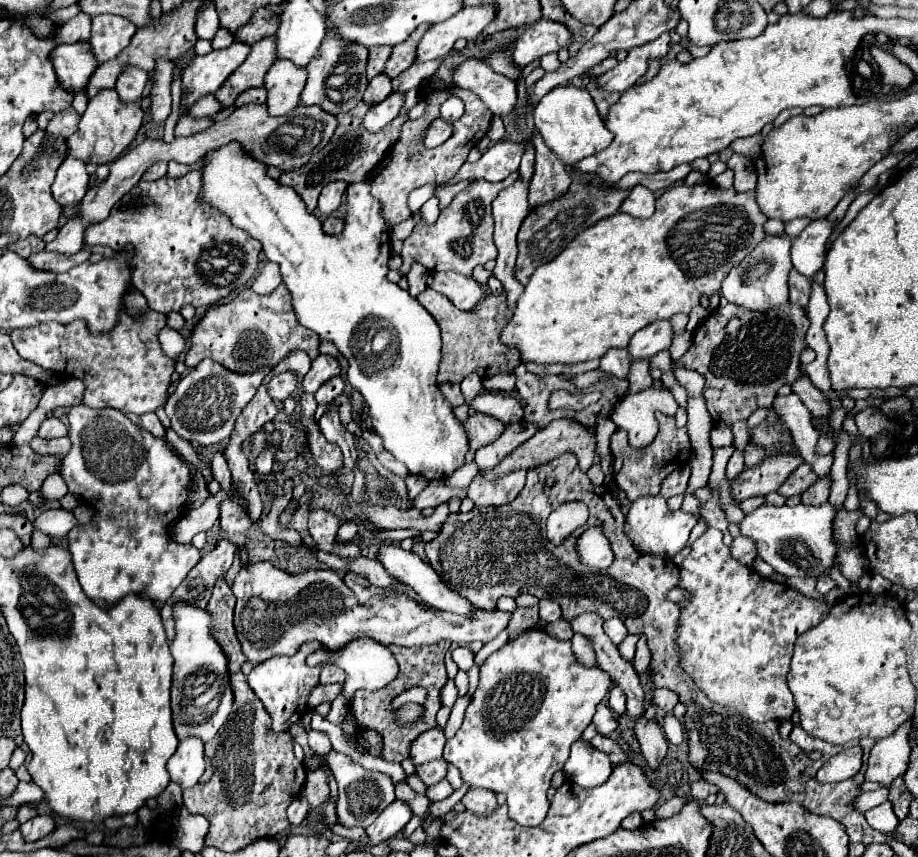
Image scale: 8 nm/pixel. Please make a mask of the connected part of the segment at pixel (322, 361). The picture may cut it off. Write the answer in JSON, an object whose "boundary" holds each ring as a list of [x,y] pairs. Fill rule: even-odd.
{"boundary":[[[318,355],[312,361],[310,371],[302,379],[302,385],[304,385],[306,393],[316,393],[320,385],[324,385],[328,379],[332,379],[336,375],[340,375],[340,363],[338,363],[338,359],[330,357],[330,355]]]}

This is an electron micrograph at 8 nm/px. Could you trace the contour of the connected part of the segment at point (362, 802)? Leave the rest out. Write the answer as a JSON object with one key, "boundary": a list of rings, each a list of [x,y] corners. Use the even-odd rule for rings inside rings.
{"boundary":[[[330,751],[328,755],[322,755],[322,757],[330,765],[334,777],[338,781],[338,821],[342,827],[366,829],[380,815],[380,811],[396,799],[394,785],[388,775],[366,771],[360,765],[352,763],[344,753],[338,753],[338,751]]]}

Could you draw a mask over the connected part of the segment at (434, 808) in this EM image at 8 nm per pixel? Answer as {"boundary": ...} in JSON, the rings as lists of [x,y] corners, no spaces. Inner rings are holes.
{"boundary":[[[463,783],[463,785],[453,792],[453,794],[442,801],[433,802],[429,806],[429,811],[435,817],[440,818],[448,811],[450,811],[455,804],[460,802],[462,797],[467,793],[468,789],[470,789],[470,785],[468,783]]]}

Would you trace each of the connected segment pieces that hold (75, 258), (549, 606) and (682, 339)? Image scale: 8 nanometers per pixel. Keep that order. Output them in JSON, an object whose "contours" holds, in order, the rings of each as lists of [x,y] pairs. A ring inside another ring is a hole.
{"contours":[[[[82,249],[76,255],[60,255],[60,253],[50,253],[50,251],[42,251],[36,255],[28,257],[28,263],[38,269],[38,271],[52,271],[52,273],[64,273],[74,265],[80,265],[84,261],[88,261],[90,251]]],[[[540,601],[540,619],[546,621],[546,623],[552,623],[552,621],[558,621],[562,617],[562,611],[560,611],[560,605],[556,605],[554,601]]],[[[682,331],[682,333],[674,335],[672,345],[670,345],[670,357],[672,357],[672,361],[676,361],[680,355],[684,355],[688,351],[690,341],[692,341],[692,333],[690,331]]]]}

